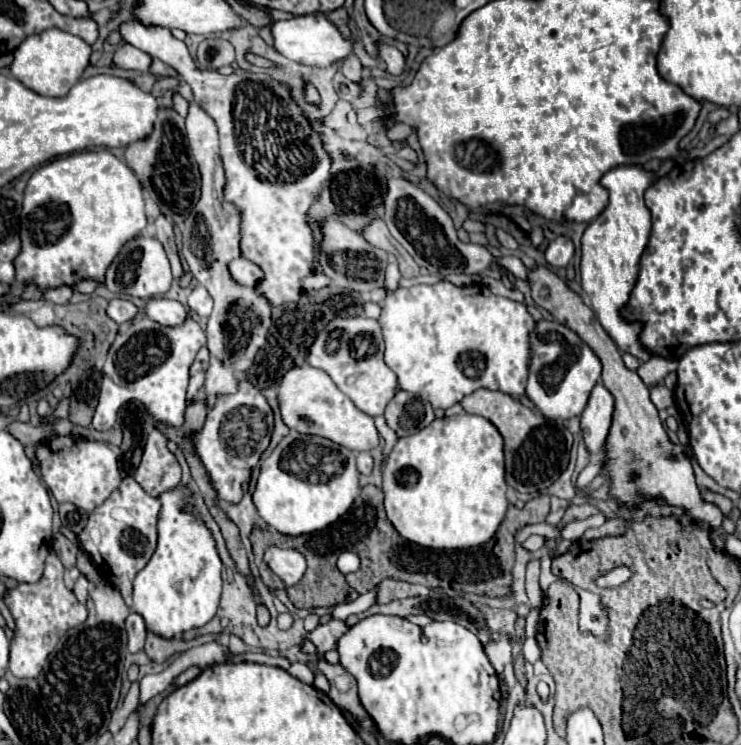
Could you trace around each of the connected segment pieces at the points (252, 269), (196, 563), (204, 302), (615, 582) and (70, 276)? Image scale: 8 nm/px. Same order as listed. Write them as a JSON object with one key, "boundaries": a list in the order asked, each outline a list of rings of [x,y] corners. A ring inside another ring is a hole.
{"boundaries":[[[[236,258],[228,264],[230,276],[234,278],[234,282],[242,284],[242,286],[256,286],[258,280],[262,278],[262,270],[258,270],[258,266],[254,266],[252,262],[246,262],[246,258]]],[[[178,486],[170,494],[162,494],[160,502],[158,548],[146,568],[134,578],[132,610],[144,618],[148,632],[162,638],[182,638],[184,632],[202,628],[216,616],[222,590],[222,562],[210,530],[186,508],[190,490]]],[[[196,286],[188,298],[190,310],[194,310],[198,316],[210,316],[212,312],[212,298],[204,286]]],[[[622,564],[622,566],[614,566],[610,572],[598,576],[598,578],[596,578],[596,584],[598,584],[600,588],[612,588],[612,586],[620,586],[620,584],[624,584],[630,576],[632,576],[630,568]]],[[[98,150],[98,152],[78,152],[78,154],[70,154],[70,156],[60,156],[52,162],[42,164],[40,168],[34,170],[34,174],[30,176],[26,190],[24,190],[24,208],[20,214],[20,254],[14,258],[14,268],[16,268],[16,280],[24,286],[28,284],[36,284],[40,290],[50,290],[50,288],[58,288],[58,286],[74,286],[86,278],[96,280],[98,284],[104,284],[104,274],[108,270],[108,266],[114,262],[116,254],[122,250],[122,246],[134,238],[138,238],[146,228],[146,212],[144,212],[144,198],[142,198],[142,188],[140,182],[136,178],[136,174],[122,162],[118,160],[112,152],[108,150]]]]}

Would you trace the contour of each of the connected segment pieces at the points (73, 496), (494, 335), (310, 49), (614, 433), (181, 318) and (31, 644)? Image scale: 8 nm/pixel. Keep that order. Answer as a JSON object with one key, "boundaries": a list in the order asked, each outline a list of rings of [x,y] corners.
{"boundaries":[[[[60,436],[44,442],[38,448],[38,460],[42,470],[42,480],[54,494],[56,502],[72,502],[74,506],[92,512],[100,506],[122,482],[118,469],[118,457],[104,442],[82,440],[74,436]]],[[[438,282],[432,286],[416,284],[392,292],[384,300],[378,322],[386,342],[384,360],[398,376],[400,390],[426,398],[434,408],[446,410],[480,388],[500,390],[510,396],[526,396],[526,378],[532,360],[530,334],[536,328],[536,320],[530,316],[526,304],[496,296],[484,284],[462,288],[450,282]]],[[[310,14],[310,16],[296,16],[290,20],[278,20],[272,24],[274,48],[300,64],[330,68],[336,62],[342,62],[346,56],[354,52],[354,38],[344,38],[342,32],[324,16],[324,14]]],[[[536,266],[528,270],[528,284],[536,306],[548,310],[560,324],[574,330],[602,362],[602,382],[614,396],[614,418],[610,438],[606,442],[606,448],[610,448],[608,466],[612,476],[612,496],[620,498],[622,502],[634,504],[642,496],[660,494],[670,506],[684,506],[686,516],[690,520],[710,528],[720,528],[724,516],[714,504],[706,504],[702,500],[690,460],[684,454],[684,446],[674,446],[668,440],[666,430],[658,418],[658,410],[650,400],[648,386],[638,378],[636,372],[626,370],[620,350],[616,348],[614,340],[604,332],[600,322],[594,318],[594,312],[584,304],[584,300],[574,290],[566,286],[562,278],[558,278],[546,266]]],[[[152,298],[146,304],[146,314],[164,326],[180,326],[188,320],[188,308],[176,300]]],[[[50,552],[46,558],[42,580],[36,584],[20,584],[18,588],[8,590],[4,602],[16,618],[14,640],[10,642],[10,672],[16,678],[36,678],[42,672],[46,658],[56,646],[58,638],[70,626],[82,624],[88,616],[86,606],[80,604],[76,596],[64,586],[64,566],[54,552]]]]}

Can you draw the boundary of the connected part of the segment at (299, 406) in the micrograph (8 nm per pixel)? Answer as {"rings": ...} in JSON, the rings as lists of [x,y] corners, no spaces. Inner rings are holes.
{"rings":[[[308,364],[288,370],[278,388],[278,402],[286,426],[302,434],[328,438],[354,452],[368,452],[380,444],[380,434],[374,426],[374,418],[358,410],[352,400],[336,388],[332,378],[324,370],[312,368]]]}

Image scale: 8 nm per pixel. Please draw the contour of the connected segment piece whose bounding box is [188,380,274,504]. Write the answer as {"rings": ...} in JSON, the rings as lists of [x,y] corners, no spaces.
{"rings":[[[242,380],[238,392],[222,394],[216,398],[214,408],[208,412],[200,432],[190,432],[194,454],[204,464],[212,486],[216,488],[216,500],[226,504],[238,504],[244,496],[244,484],[252,476],[252,468],[258,464],[262,452],[268,448],[274,430],[274,414],[266,398],[248,382]]]}

